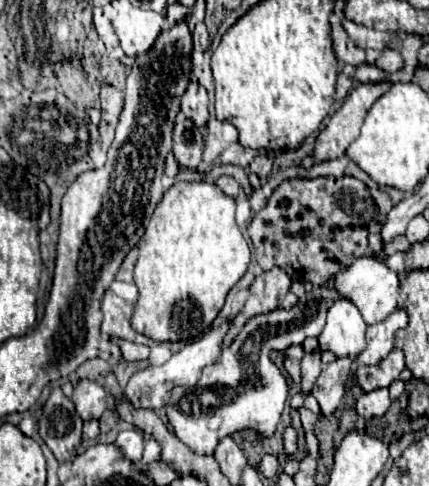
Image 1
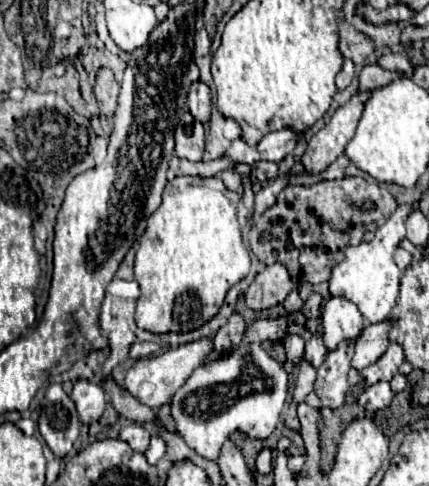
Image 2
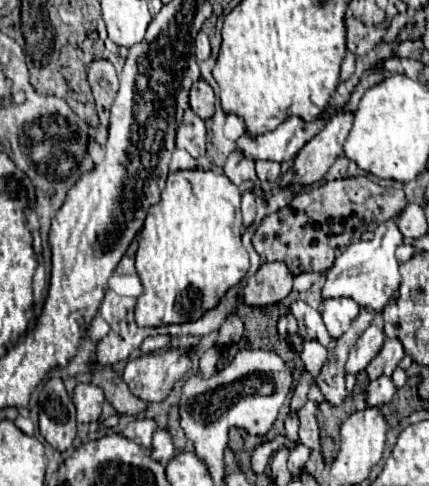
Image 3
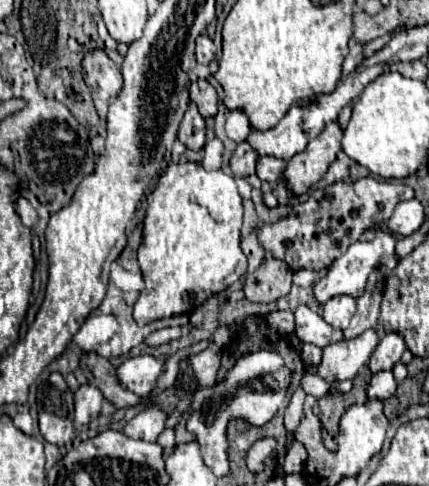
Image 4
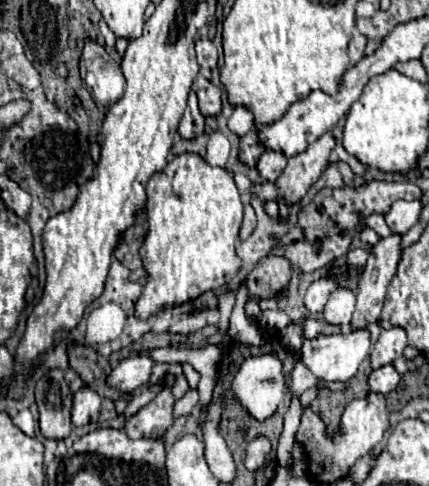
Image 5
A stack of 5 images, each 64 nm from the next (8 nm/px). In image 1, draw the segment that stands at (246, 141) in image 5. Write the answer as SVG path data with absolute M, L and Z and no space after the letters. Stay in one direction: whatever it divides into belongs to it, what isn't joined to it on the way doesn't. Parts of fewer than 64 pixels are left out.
M222 176L222 178L216 180L216 184L220 186L220 190L222 190L226 196L232 196L234 200L238 198L238 190L240 190L240 186L238 186L238 182L236 182L234 178L230 178L230 176Z

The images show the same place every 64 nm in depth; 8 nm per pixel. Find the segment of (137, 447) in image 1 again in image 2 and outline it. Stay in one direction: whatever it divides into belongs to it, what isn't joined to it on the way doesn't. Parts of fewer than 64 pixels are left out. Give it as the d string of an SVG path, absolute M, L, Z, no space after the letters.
M132 424L132 426L126 426L120 430L120 440L124 440L134 452L144 452L148 448L148 440L150 440L150 434L144 426L140 424Z

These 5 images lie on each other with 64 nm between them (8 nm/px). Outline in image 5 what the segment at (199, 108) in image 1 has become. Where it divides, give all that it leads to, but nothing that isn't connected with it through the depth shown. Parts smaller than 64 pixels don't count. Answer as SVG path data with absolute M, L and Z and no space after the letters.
M198 76L192 84L192 90L198 96L198 104L200 104L200 112L204 116L216 116L222 108L222 100L220 100L220 88L216 88L212 82L208 82L204 76Z

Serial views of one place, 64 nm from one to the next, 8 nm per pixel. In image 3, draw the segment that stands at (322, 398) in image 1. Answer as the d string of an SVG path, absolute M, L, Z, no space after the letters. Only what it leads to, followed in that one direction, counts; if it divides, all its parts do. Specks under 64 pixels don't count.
M360 310L360 316L354 320L352 328L344 332L338 340L334 350L328 356L328 362L322 366L320 374L316 376L316 386L322 390L324 400L338 406L346 398L346 372L344 372L344 360L348 358L348 352L352 344L360 338L360 334L372 324L374 314L368 310Z

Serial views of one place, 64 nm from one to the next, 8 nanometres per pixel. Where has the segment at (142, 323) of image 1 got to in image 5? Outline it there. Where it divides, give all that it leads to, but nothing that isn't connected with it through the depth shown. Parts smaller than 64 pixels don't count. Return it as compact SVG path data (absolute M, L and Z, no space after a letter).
M180 154L166 168L152 176L148 184L148 234L140 248L140 258L146 270L146 284L140 300L136 302L136 318L146 320L160 310L182 306L196 300L208 290L216 290L228 284L242 268L242 260L236 254L238 232L242 224L242 200L234 178L224 168L212 168L204 158L196 154Z

